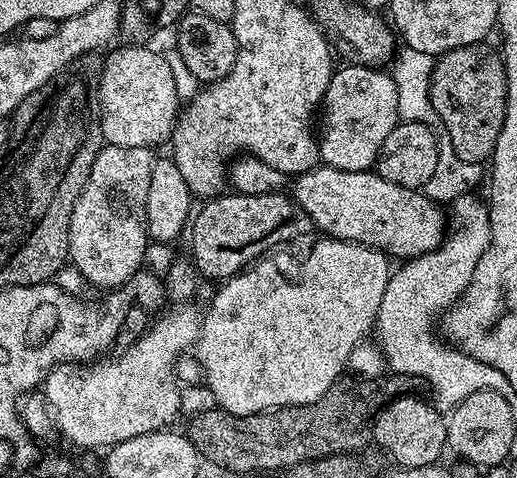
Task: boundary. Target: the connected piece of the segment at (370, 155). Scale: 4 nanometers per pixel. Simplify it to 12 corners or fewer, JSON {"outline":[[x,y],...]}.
{"outline":[[342,65],[326,90],[320,159],[370,171],[397,127],[397,85]]}

